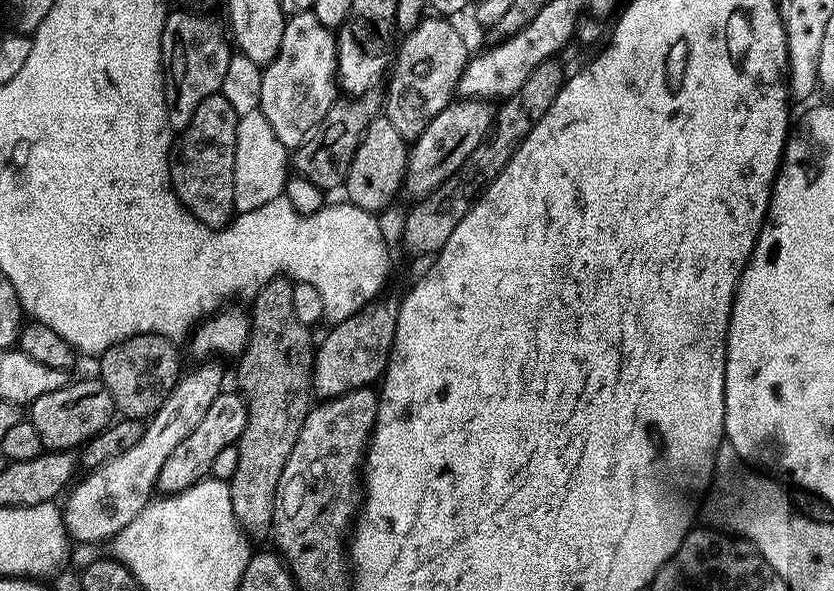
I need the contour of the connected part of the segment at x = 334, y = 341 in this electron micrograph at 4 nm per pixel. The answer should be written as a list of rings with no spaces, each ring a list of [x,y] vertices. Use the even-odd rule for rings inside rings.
[[[370,303],[358,310],[358,314],[346,318],[340,324],[331,325],[324,341],[315,345],[312,386],[317,397],[341,396],[375,385],[383,377],[392,353],[397,305],[380,303]]]

